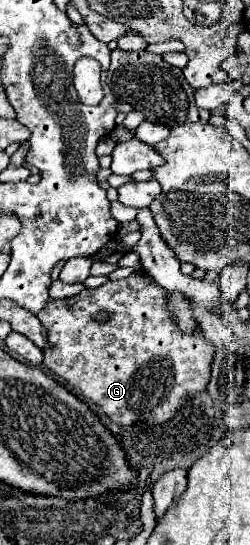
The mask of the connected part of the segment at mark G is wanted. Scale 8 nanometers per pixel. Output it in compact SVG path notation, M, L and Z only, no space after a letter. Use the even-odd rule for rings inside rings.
M132 273L126 279L106 281L102 287L86 287L68 299L48 299L38 319L48 329L50 349L44 349L44 367L66 381L70 389L80 389L84 397L100 405L102 411L120 425L132 425L138 421L166 423L174 411L188 399L188 393L200 393L210 381L210 363L214 357L212 343L196 327L192 333L184 333L178 323L172 321L168 311L168 291L162 289L150 275ZM100 309L110 311L110 321L96 323L92 319Z

